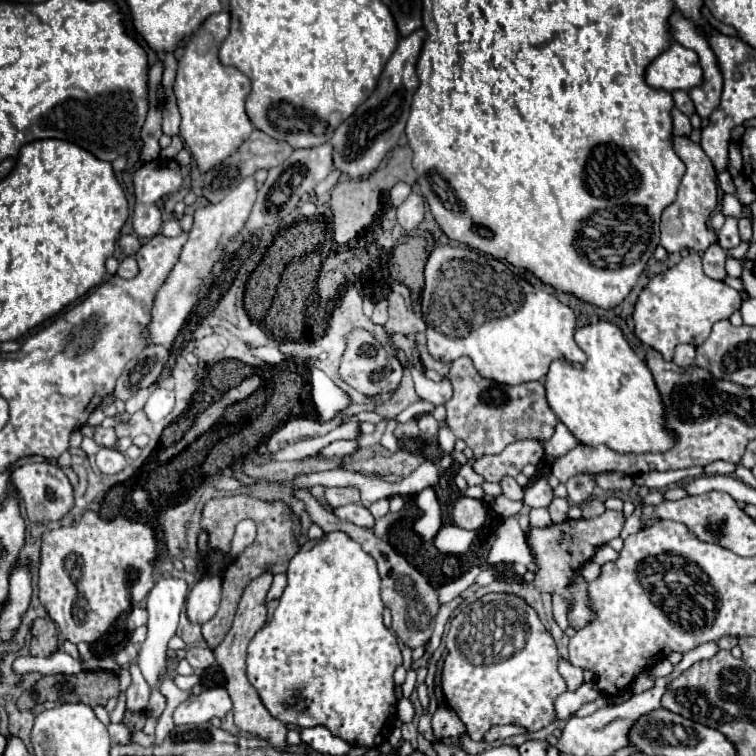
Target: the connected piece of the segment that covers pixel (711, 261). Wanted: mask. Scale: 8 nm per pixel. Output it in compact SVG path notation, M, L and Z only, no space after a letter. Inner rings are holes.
M720 245L710 247L710 249L702 255L704 273L706 273L710 279L716 279L716 281L724 281L724 279L726 279L724 263L726 263L726 255L724 255L724 249L722 249Z

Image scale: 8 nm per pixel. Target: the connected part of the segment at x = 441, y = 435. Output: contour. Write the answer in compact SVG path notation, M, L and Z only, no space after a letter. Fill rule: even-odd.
M448 426L439 428L437 442L445 453L454 451L456 440L456 437Z

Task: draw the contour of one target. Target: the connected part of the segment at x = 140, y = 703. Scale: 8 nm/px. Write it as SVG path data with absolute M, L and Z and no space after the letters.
M138 663L130 665L130 675L132 675L132 683L126 691L126 709L134 711L134 713L142 713L148 707L148 699L150 699L150 685L144 679Z

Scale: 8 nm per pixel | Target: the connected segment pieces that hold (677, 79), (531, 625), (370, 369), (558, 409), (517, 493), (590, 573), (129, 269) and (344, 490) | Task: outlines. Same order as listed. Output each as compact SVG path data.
M672 41L672 45L648 65L646 83L664 91L690 91L702 85L702 75L696 51Z
M488 593L478 601L466 605L450 621L446 647L448 657L442 669L444 699L446 705L452 707L462 719L462 723L466 725L466 733L474 741L484 741L484 735L496 725L516 723L532 733L550 725L556 719L554 701L566 691L566 681L556 669L556 643L552 633L542 625L536 609L530 607L522 597L512 593Z
M354 331L348 337L348 347L344 351L344 359L340 361L338 375L352 389L356 389L364 395L376 395L376 393L392 391L392 389L398 387L398 383L402 379L402 365L392 355L392 351L382 347L368 331Z
M598 321L594 325L586 325L576 329L574 335L578 347L586 353L584 365L574 365L570 361L558 359L550 365L550 371L544 379L546 397L556 413L556 417L566 423L572 435L584 445L606 445L618 453L666 453L676 443L676 433L666 429L664 417L664 403L660 391L652 379L652 373L644 361L634 353L630 343L626 341L624 333L610 321Z
M506 477L506 479L502 479L500 487L502 487L502 493L504 493L508 499L512 499L512 501L522 501L522 499L524 499L524 489L516 483L516 479Z
M591 560L584 564L584 566L579 572L579 575L584 577L588 582L591 582L598 577L600 571L601 566Z
M126 257L120 267L118 267L118 275L124 277L124 279L130 279L138 273L138 265L136 265L136 259L134 257Z
M328 487L326 501L330 507L340 507L348 503L360 503L360 495L356 487Z

